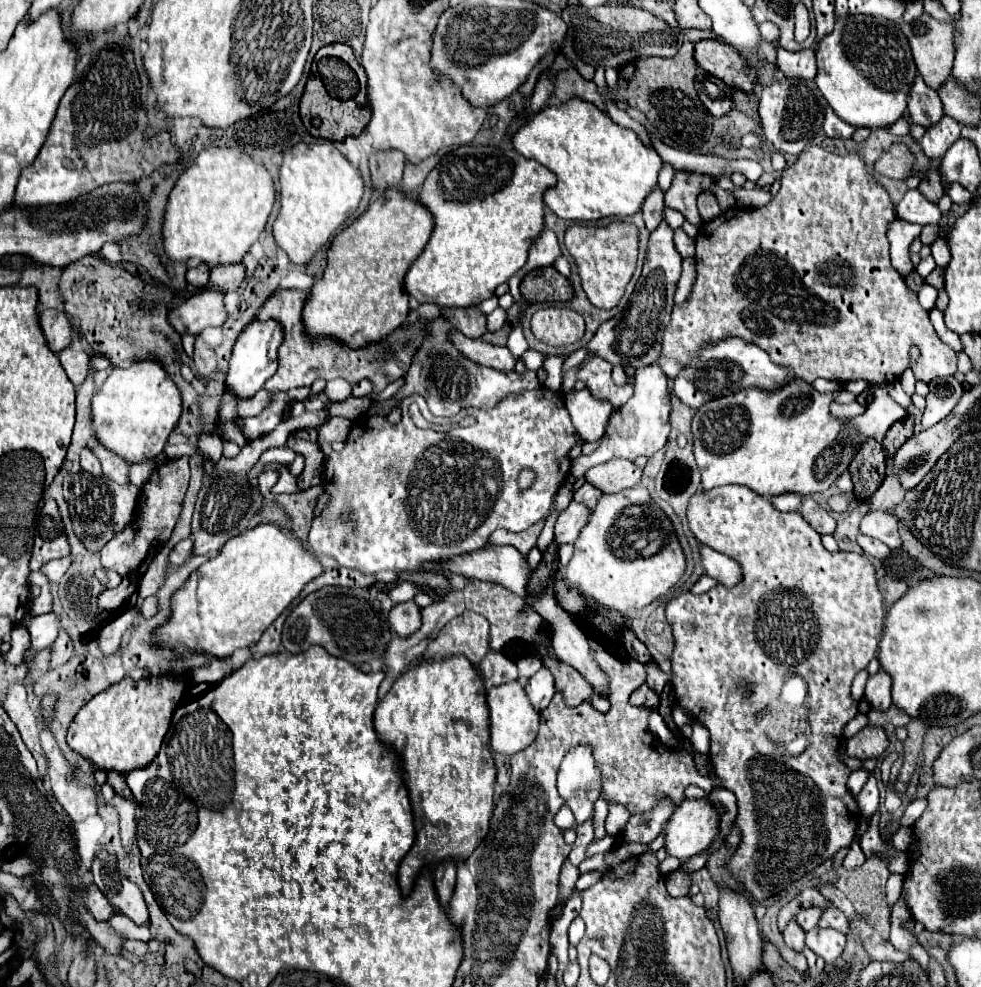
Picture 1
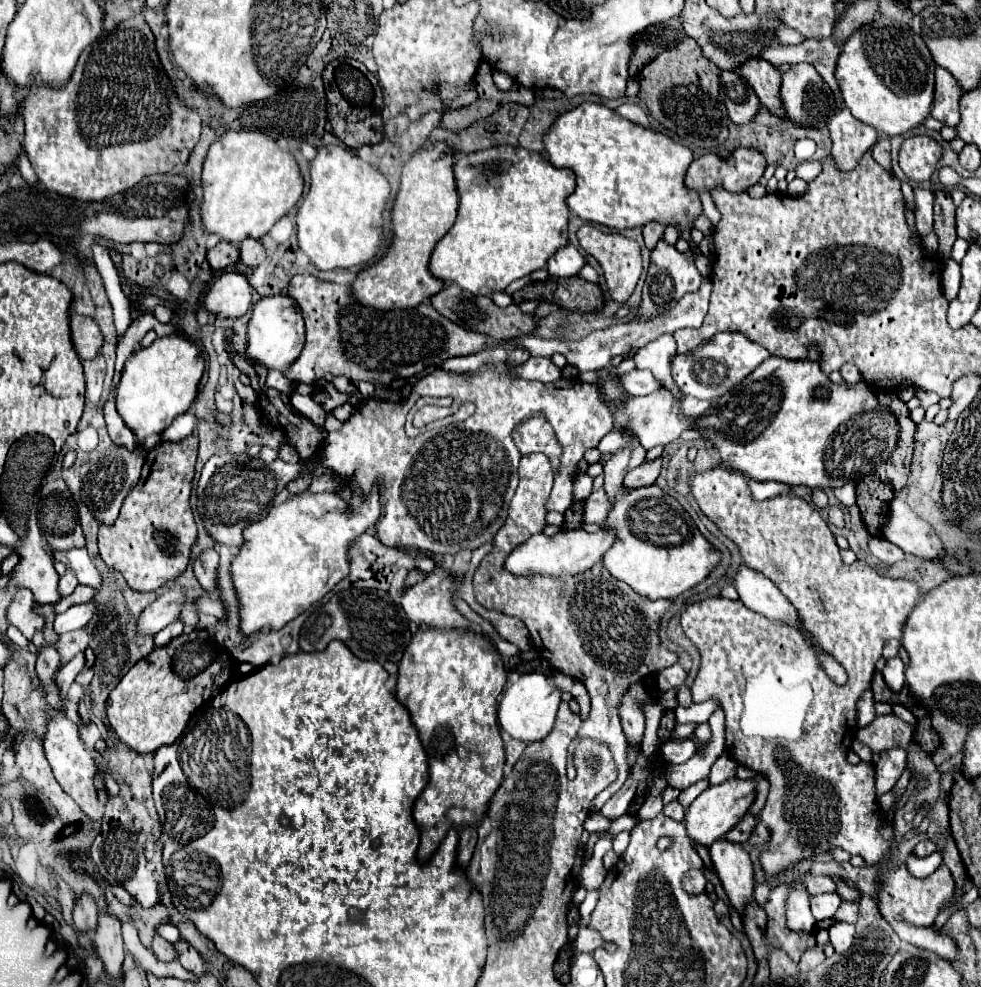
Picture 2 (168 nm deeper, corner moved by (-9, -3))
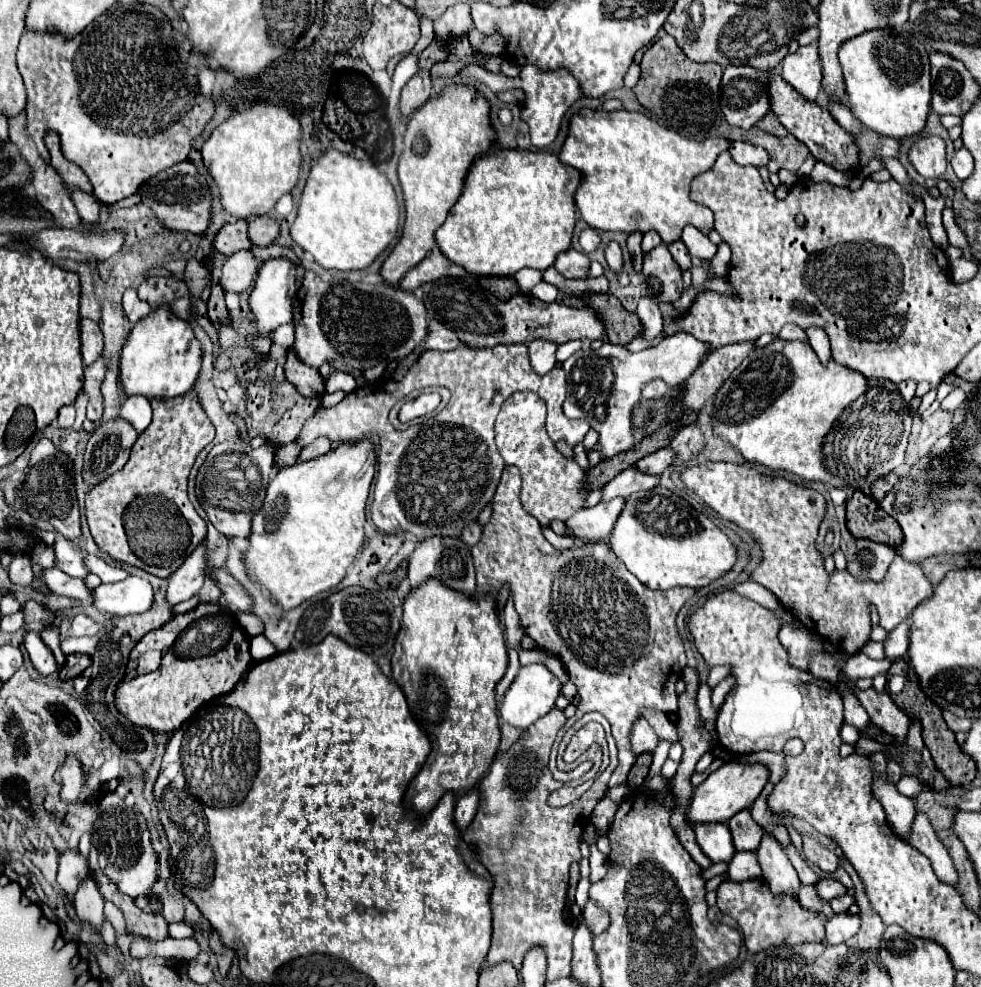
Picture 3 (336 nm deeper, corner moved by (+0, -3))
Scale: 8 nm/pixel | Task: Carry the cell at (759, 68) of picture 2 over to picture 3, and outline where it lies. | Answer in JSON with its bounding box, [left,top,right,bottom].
[769,75,861,171]

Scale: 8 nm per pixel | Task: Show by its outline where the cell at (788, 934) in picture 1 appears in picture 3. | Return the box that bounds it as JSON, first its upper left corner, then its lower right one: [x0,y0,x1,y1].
[757,833,801,897]

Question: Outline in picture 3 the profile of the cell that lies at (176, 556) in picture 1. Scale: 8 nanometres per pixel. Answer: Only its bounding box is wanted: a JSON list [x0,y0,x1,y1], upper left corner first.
[213,569,251,613]

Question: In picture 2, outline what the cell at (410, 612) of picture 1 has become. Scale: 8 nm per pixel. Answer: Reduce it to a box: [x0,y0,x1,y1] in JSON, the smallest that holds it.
[402,567,472,629]

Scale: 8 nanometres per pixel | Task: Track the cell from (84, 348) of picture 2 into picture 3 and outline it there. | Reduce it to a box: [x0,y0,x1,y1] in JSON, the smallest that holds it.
[81,319,103,365]

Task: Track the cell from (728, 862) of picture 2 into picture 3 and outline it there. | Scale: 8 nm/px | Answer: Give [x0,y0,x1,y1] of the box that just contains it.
[693,823,735,861]

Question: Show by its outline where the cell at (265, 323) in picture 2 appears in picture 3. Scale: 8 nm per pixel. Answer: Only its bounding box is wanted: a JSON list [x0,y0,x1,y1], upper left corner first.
[249,257,297,335]

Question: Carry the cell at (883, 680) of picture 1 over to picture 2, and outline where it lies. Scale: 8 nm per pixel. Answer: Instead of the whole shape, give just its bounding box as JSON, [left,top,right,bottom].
[882,657,906,693]

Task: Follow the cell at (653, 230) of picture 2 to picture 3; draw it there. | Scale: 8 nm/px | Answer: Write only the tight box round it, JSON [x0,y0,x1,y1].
[627,233,643,273]

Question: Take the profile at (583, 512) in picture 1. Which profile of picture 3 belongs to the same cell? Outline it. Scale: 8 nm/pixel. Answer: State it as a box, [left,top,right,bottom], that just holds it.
[603,465,659,501]

